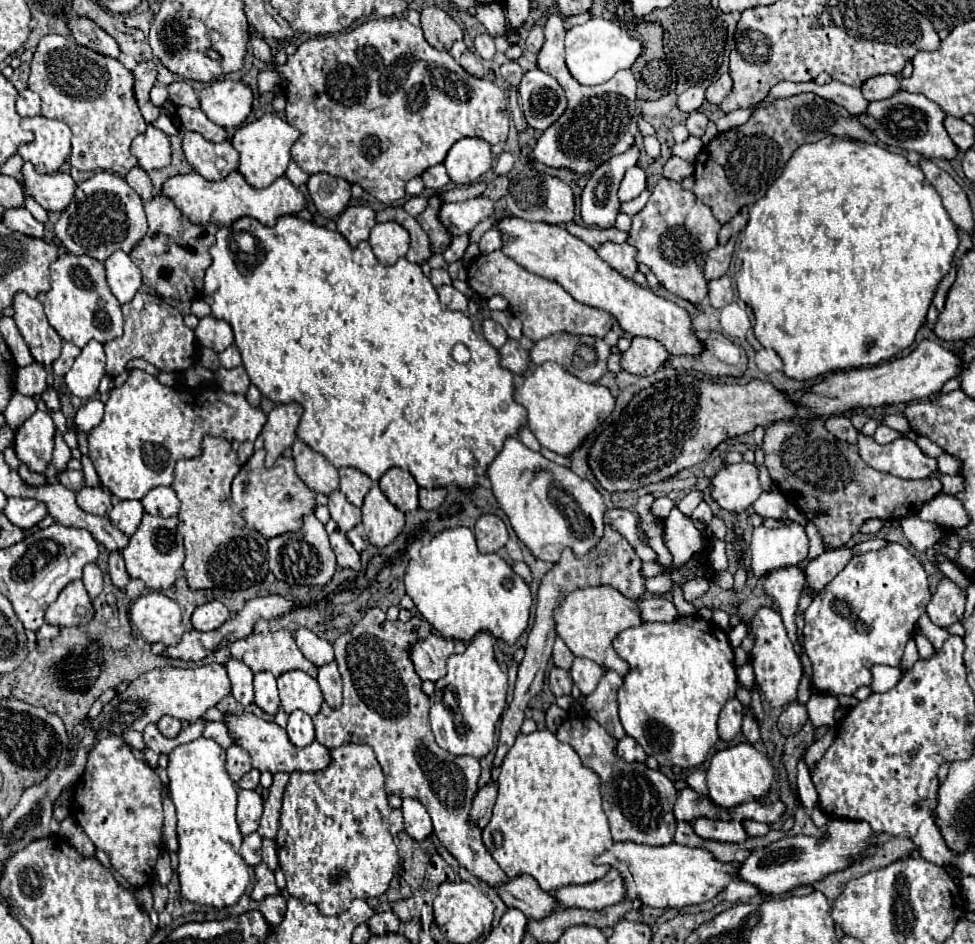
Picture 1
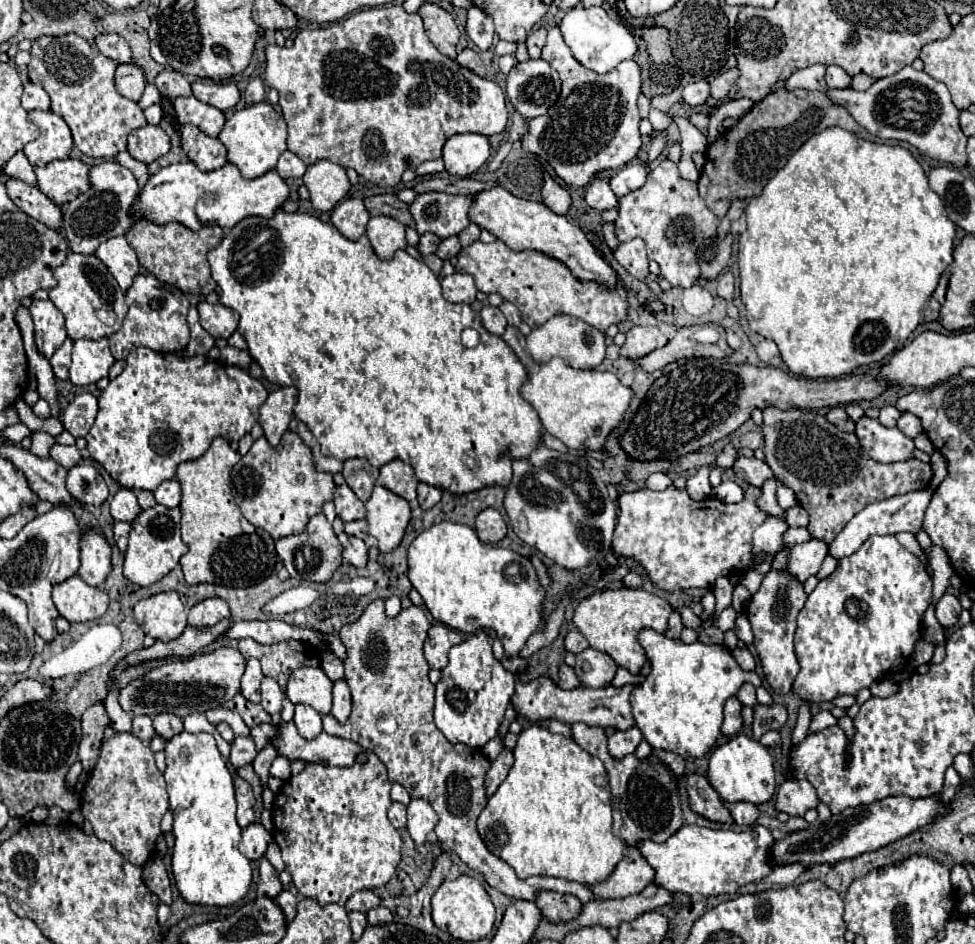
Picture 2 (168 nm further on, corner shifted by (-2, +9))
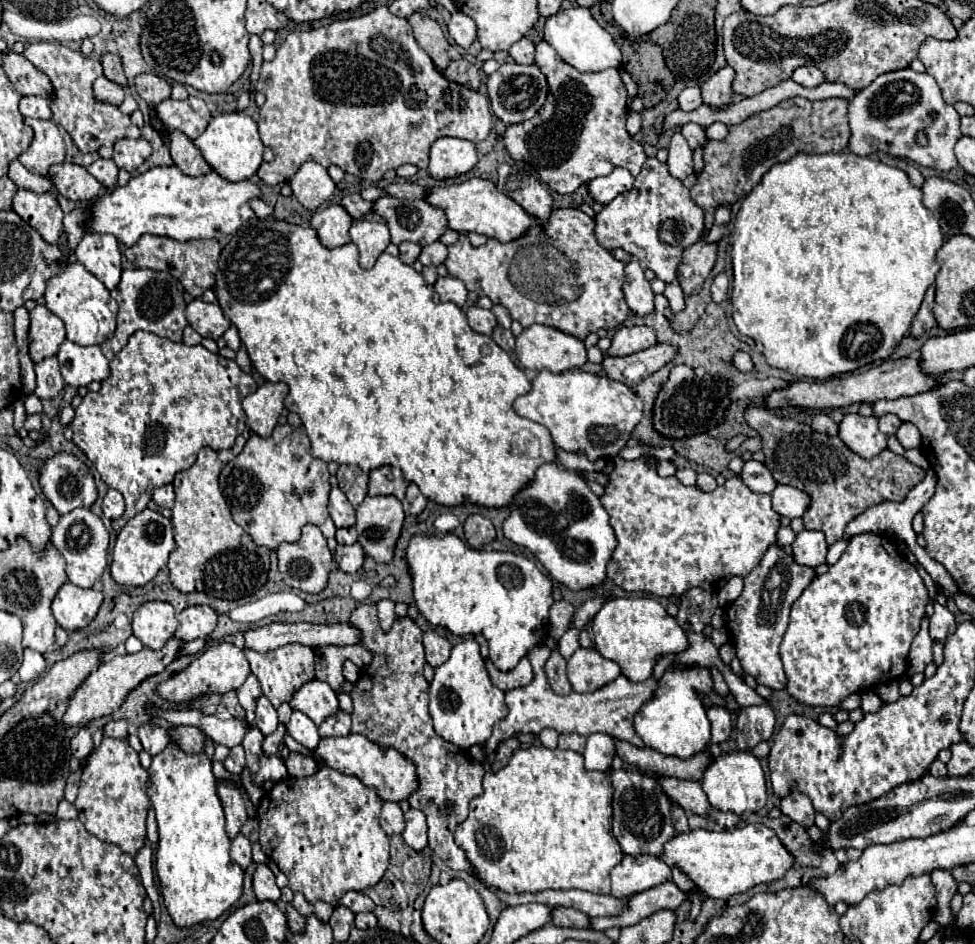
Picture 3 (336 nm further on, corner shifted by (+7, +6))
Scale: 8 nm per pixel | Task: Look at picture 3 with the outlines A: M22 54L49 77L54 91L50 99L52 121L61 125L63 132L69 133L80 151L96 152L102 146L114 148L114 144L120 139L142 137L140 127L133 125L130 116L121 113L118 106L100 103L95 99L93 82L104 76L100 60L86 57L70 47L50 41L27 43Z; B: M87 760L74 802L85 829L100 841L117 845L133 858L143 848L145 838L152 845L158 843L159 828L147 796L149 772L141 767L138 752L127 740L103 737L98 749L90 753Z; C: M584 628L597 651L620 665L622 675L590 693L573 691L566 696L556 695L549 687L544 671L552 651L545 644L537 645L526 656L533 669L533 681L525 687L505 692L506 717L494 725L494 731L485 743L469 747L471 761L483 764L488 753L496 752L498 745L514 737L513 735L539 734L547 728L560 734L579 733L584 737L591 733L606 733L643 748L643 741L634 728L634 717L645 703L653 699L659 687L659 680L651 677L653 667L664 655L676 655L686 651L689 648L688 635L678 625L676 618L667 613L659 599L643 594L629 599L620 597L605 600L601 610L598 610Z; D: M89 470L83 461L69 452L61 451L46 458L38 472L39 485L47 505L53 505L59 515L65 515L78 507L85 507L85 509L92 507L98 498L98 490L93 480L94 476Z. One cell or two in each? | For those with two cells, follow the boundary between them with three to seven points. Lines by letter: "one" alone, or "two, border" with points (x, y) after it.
A: one
B: two, border (150, 805), (144, 819), (144, 835), (146, 837)
C: two, border (622, 674), (633, 681), (640, 681), (650, 677)
D: one

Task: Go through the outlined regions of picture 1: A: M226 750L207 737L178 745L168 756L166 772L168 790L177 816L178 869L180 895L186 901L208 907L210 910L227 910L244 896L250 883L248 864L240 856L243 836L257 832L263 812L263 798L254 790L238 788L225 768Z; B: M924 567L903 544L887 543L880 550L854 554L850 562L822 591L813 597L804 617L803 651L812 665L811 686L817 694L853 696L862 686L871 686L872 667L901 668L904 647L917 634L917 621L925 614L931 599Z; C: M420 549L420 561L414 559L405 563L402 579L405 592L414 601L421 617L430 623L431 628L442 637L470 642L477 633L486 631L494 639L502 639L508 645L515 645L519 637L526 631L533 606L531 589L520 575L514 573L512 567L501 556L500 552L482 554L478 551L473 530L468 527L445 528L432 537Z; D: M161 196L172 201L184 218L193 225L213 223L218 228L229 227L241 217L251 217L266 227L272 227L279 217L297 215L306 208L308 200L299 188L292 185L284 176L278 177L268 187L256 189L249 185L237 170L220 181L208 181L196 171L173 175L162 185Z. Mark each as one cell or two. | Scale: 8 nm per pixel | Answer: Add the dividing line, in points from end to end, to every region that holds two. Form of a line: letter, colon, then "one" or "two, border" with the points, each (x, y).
A: two, border (238, 788), (236, 790), (235, 817), (237, 827), (242, 836)
B: one
C: one
D: one

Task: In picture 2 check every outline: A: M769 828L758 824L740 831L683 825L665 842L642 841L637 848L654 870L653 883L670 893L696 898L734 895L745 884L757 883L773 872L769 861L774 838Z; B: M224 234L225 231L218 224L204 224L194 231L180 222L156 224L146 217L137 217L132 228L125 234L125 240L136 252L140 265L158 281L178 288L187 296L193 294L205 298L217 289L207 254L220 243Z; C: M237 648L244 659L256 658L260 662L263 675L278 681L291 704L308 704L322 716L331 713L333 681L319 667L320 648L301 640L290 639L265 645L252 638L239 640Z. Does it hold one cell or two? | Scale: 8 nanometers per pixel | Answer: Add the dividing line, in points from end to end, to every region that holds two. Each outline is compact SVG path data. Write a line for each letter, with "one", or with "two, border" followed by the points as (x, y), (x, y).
A: one
B: one
C: two, border (318, 667), (303, 665), (294, 669), (284, 684), (285, 690)

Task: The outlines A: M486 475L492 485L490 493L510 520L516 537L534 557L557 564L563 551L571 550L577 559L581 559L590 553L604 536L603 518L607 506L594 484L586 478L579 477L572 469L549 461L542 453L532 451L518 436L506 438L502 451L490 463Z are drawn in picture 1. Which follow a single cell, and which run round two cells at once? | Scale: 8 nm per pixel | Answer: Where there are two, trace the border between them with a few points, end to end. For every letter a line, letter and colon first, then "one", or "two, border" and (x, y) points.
A: one

